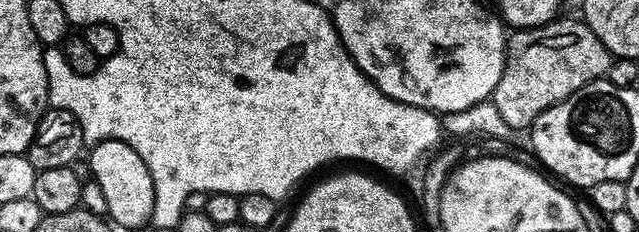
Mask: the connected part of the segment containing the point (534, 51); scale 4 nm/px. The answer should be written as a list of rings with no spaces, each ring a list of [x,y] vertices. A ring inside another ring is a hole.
[[[555,18],[548,24],[540,25],[539,28],[520,28],[509,33],[504,70],[500,74],[500,82],[496,82],[492,102],[496,110],[500,110],[500,115],[504,118],[504,122],[508,122],[510,128],[529,129],[530,125],[536,122],[536,118],[544,114],[544,110],[576,94],[576,90],[588,86],[592,81],[605,77],[612,57],[604,42],[600,42],[600,38],[596,38],[596,34],[592,34],[592,30],[581,19],[562,19]]]

